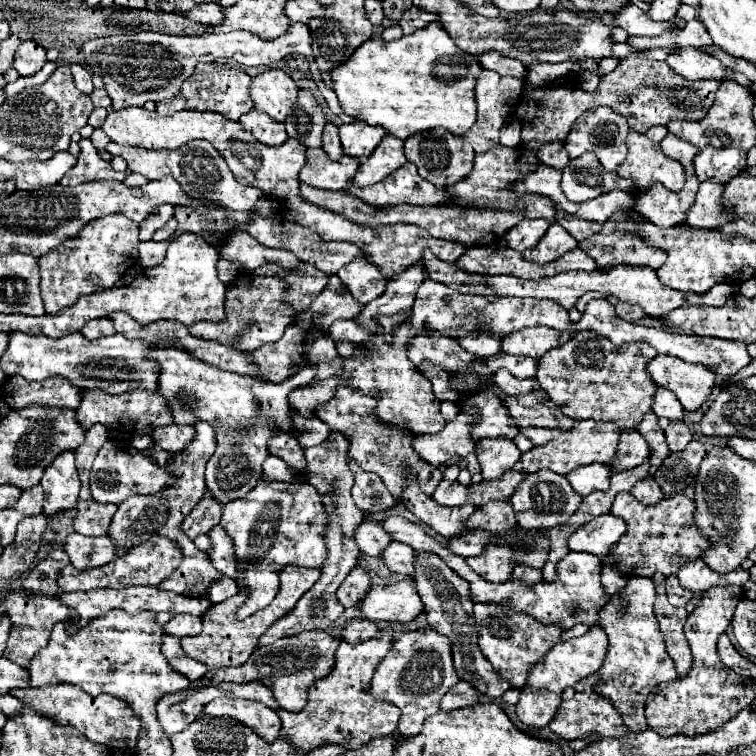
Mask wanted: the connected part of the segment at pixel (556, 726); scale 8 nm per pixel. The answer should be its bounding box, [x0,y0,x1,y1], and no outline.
[549,675,627,740]

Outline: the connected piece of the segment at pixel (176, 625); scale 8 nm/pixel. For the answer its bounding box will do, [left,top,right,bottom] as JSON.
[163,614,203,638]

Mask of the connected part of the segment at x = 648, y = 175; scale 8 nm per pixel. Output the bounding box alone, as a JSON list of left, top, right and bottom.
[617,130,685,190]

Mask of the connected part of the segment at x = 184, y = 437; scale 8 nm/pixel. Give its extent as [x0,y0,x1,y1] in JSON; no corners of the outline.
[153,424,195,452]

